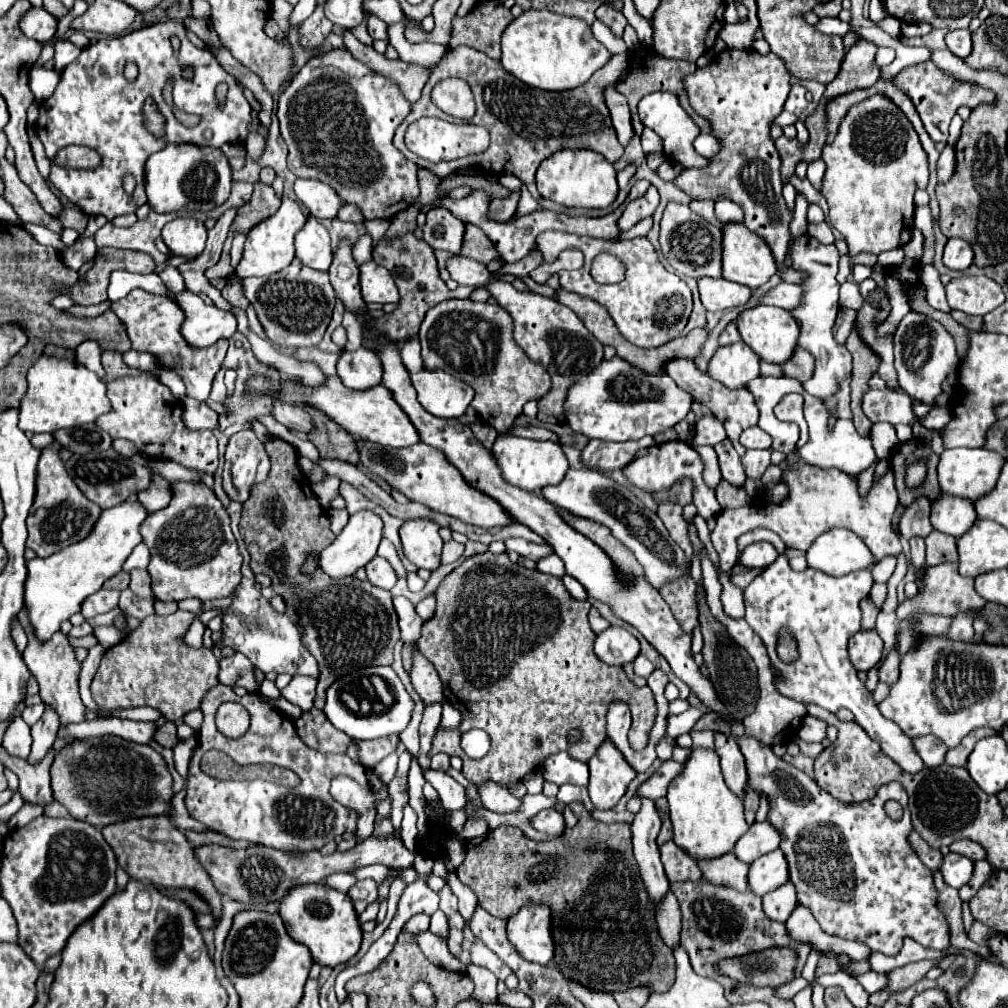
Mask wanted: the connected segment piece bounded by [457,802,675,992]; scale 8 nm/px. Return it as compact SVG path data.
M571 802L569 808L579 818L579 824L571 830L565 830L565 836L559 836L559 838L553 838L547 842L529 840L523 836L523 832L519 828L513 828L513 826L495 828L479 838L467 840L465 842L465 852L467 852L465 862L457 868L459 880L475 892L479 906L483 906L487 912L491 912L493 916L499 916L499 918L513 916L523 904L549 902L553 908L553 936L555 936L555 958L553 960L555 960L555 968L563 976L571 976L571 978L579 980L581 984L587 984L589 988L599 988L605 992L623 990L623 988L631 988L631 986L639 986L639 984L649 986L653 992L667 992L667 988L671 988L671 984L675 982L675 958L673 958L673 950L661 940L661 936L657 932L657 922L651 916L651 904L647 904L647 894L643 892L643 884L639 884L639 872L635 872L635 858L633 858L633 846L631 846L631 826L627 822L617 822L617 824L595 822L595 820L591 820L587 808L579 802Z

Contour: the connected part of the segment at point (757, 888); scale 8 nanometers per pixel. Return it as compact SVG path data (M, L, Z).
M777 848L771 854L765 854L763 858L757 858L747 874L749 890L755 896L763 896L779 886L783 886L789 880L787 872L787 860L783 852Z

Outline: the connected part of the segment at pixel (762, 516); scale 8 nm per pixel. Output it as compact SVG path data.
M795 450L787 454L787 464L789 466L783 470L781 482L787 486L789 494L783 502L775 504L767 498L759 498L745 508L727 508L717 514L717 526L711 532L711 542L719 554L719 570L729 572L737 564L737 538L755 528L769 528L781 536L785 546L799 550L807 550L821 534L829 532L831 528L847 528L863 538L877 560L887 554L897 556L901 552L901 542L891 530L891 516L899 500L891 468L887 468L881 478L873 480L867 496L861 496L857 478L839 468L819 468L807 464L797 456Z

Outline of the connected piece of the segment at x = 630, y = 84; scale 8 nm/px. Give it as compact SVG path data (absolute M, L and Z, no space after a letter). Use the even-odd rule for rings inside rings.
M637 54L633 56L633 60L629 60L629 66L631 66L631 74L625 82L619 82L615 88L627 98L627 104L631 108L631 124L633 124L633 130L635 134L641 134L643 132L643 126L639 126L639 116L637 116L637 102L645 96L645 94L651 94L651 92L657 92L657 90L667 90L667 92L675 92L675 96L679 96L679 102L681 106L687 110L687 114L691 116L693 121L699 126L701 133L709 133L711 131L711 124L705 118L695 114L693 108L689 106L689 98L687 98L687 90L685 90L685 76L689 74L695 74L697 72L697 64L693 62L687 62L687 60L667 60L659 54L651 54L651 56L645 56L645 54Z

